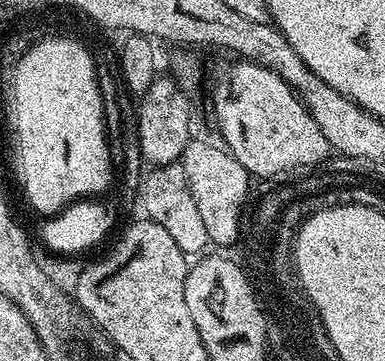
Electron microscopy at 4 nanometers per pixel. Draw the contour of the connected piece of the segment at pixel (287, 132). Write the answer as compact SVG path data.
M235 59L215 77L215 90L211 93L211 109L215 112L215 125L219 128L222 144L245 167L252 178L275 177L278 173L287 173L290 169L307 169L310 165L319 165L333 150L329 139L321 135L321 127L313 119L307 106L299 99L299 94L273 71L264 65L258 65L248 59Z

